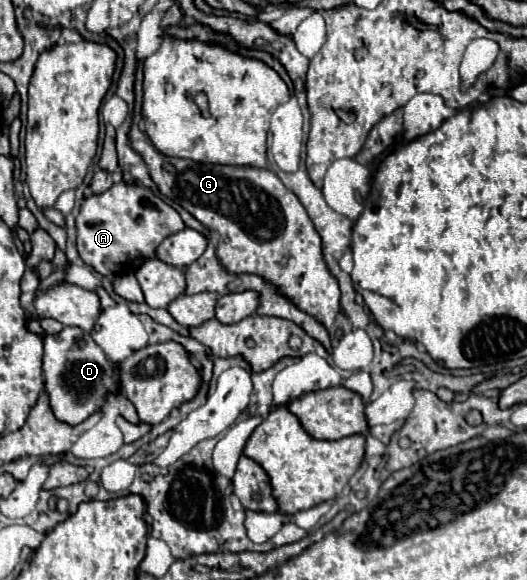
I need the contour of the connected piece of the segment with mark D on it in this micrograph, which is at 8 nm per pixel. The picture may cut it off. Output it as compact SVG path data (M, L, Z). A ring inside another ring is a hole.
M28 316L26 330L36 332L44 340L44 378L46 378L46 390L50 394L50 406L52 406L56 418L70 426L84 422L92 412L96 412L104 406L104 402L110 394L116 394L116 392L126 394L126 398L130 398L130 402L136 406L140 420L154 426L154 424L160 424L174 408L192 400L198 394L200 384L202 384L202 376L200 376L198 368L192 364L190 354L184 350L182 344L172 342L172 340L146 346L146 348L134 352L130 358L126 358L124 364L112 366L112 362L106 358L102 348L92 340L92 336L80 328L64 328L62 332L52 336L40 328L40 322L36 316Z

